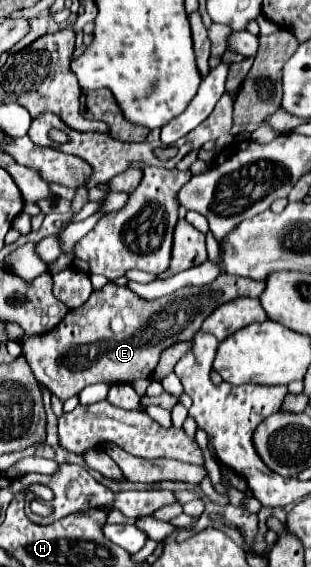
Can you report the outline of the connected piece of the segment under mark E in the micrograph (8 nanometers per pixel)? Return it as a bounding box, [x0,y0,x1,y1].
[21,274,265,400]

